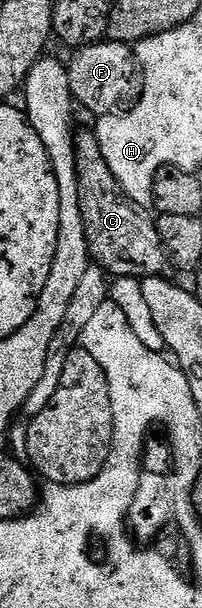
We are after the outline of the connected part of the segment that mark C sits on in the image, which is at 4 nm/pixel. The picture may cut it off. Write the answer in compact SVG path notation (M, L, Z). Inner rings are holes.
M78 132L76 134L76 169L79 177L80 209L82 210L84 227L87 229L87 241L90 258L106 271L112 278L135 277L144 279L166 274L169 262L159 237L157 222L154 214L148 209L131 201L111 173L102 153L102 147L94 132Z

